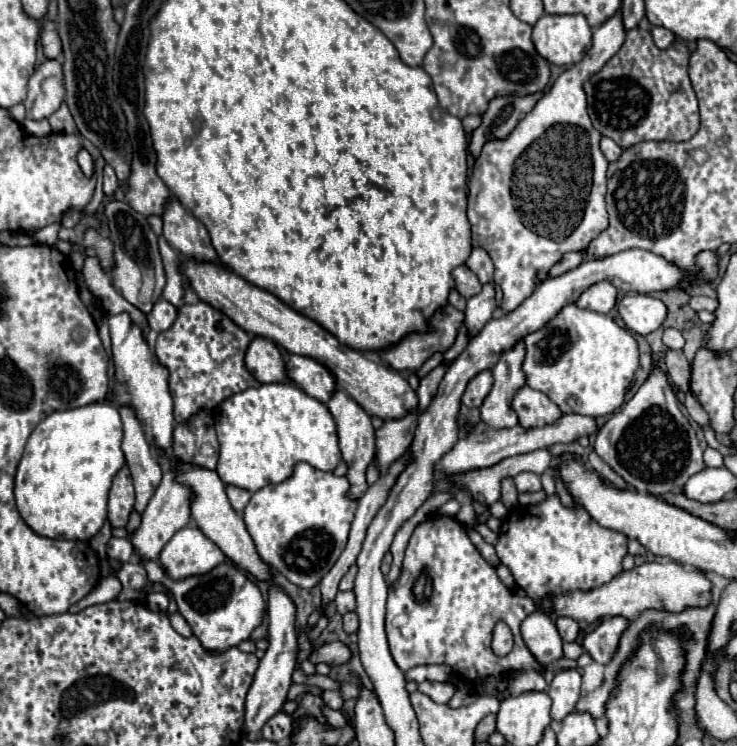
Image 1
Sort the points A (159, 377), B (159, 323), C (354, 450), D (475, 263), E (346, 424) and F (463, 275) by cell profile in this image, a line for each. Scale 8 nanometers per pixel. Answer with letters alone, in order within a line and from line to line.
A
B
C E
D
F

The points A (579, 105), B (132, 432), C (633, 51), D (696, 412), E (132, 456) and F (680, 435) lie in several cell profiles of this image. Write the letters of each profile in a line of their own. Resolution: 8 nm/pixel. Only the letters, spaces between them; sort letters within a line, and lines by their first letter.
A
B E
C
D
F

